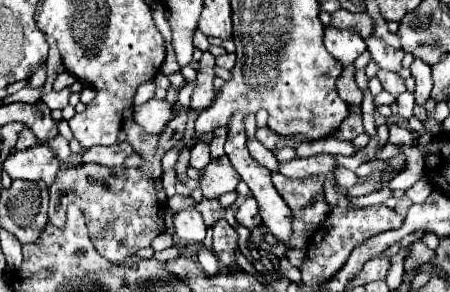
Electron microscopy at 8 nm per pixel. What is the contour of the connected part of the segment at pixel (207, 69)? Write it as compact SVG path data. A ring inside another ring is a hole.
M206 51L200 59L200 69L198 69L198 79L196 79L196 87L190 99L190 107L196 111L208 109L214 99L216 99L216 89L214 89L214 79L216 79L216 71L214 71L214 55L210 51Z

